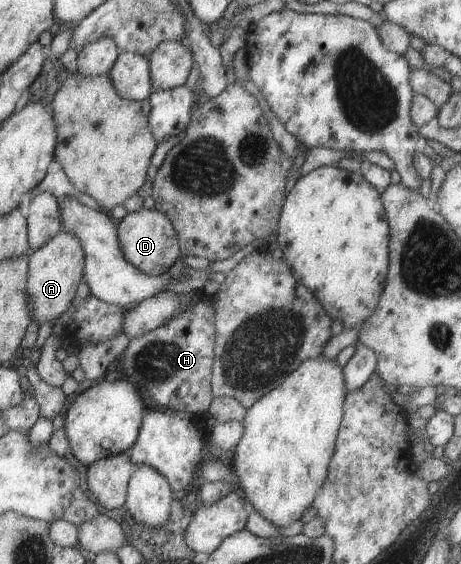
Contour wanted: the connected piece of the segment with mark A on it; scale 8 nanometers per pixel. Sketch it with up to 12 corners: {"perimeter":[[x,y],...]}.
{"perimeter":[[61,229],[27,256],[26,303],[39,326],[71,306],[80,241]]}

